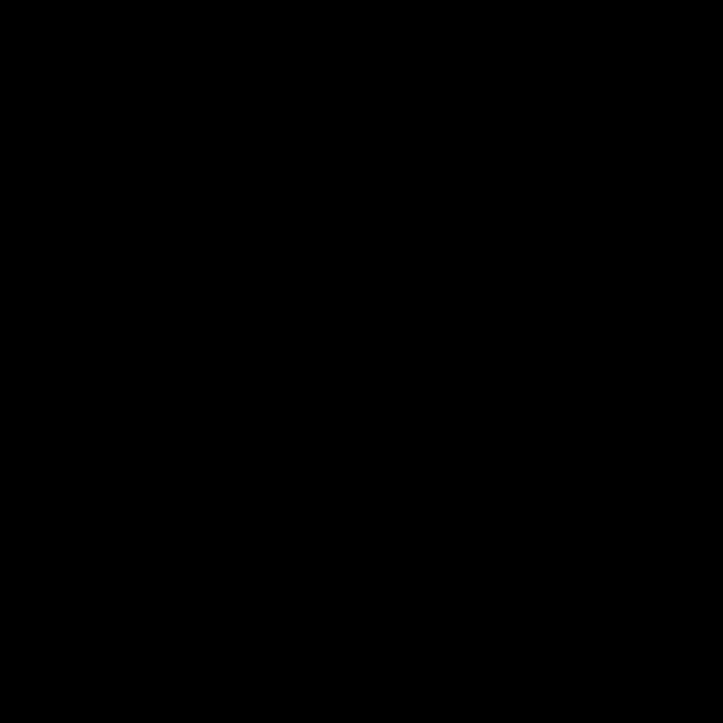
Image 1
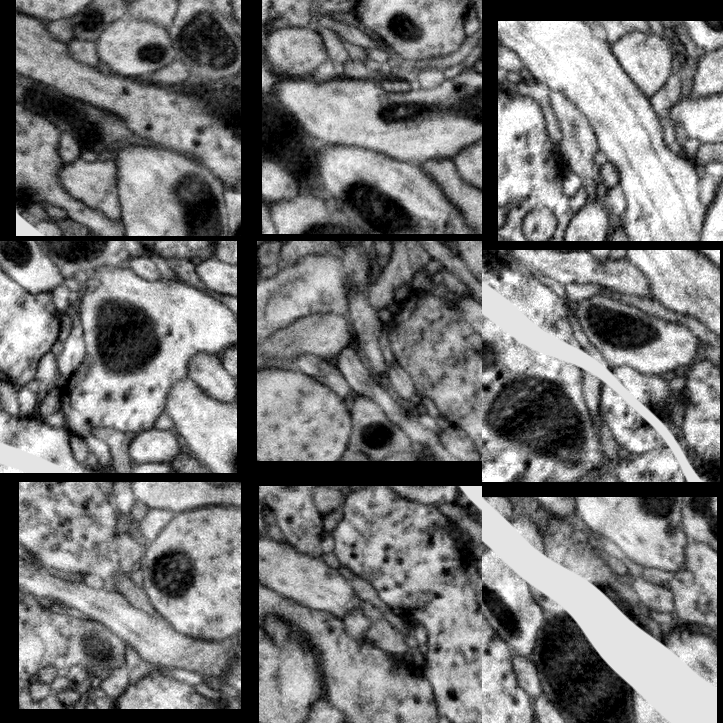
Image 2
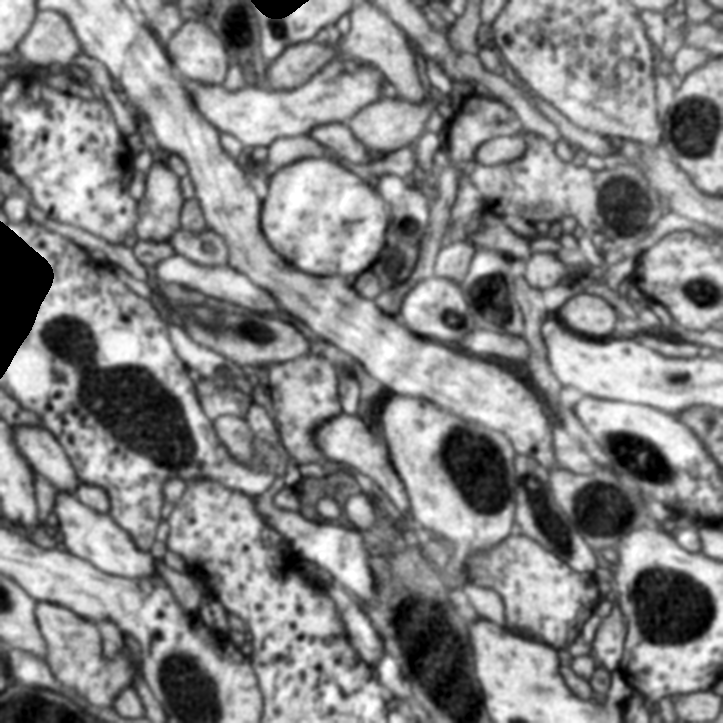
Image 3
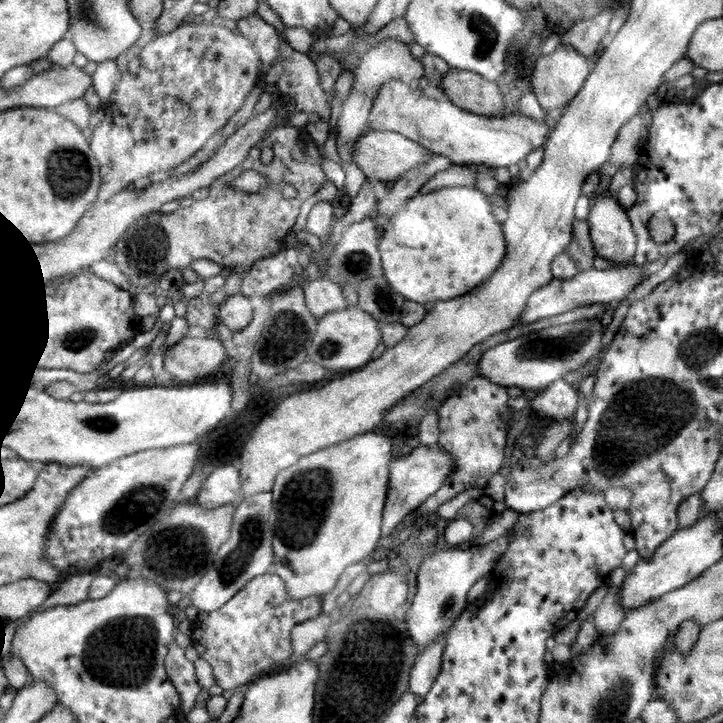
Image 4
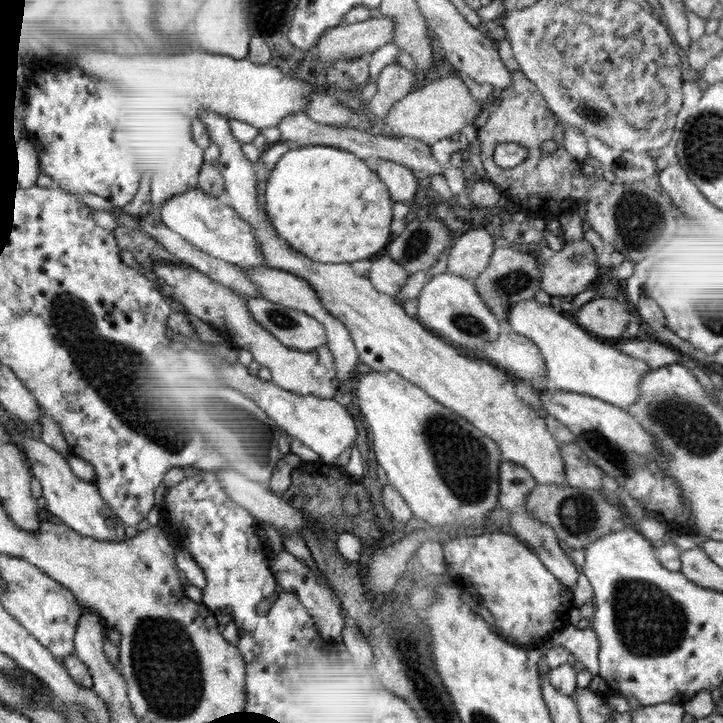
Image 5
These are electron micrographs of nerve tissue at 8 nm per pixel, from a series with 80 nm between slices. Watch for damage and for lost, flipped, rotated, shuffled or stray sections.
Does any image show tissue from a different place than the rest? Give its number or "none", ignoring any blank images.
none

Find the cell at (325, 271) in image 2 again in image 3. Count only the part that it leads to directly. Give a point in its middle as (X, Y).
(257, 117)

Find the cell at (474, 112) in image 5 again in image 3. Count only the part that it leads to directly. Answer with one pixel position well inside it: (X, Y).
(387, 125)

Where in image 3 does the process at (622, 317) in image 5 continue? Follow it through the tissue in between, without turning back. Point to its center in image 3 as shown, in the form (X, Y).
(589, 316)

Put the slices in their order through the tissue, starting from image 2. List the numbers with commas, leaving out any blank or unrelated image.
2, 4, 3, 5

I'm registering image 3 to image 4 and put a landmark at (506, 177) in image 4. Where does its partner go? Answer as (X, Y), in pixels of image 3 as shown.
(259, 156)

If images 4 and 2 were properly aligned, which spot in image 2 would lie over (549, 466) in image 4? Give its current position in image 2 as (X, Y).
(636, 457)

